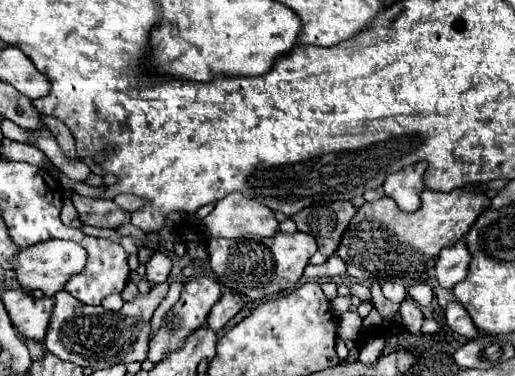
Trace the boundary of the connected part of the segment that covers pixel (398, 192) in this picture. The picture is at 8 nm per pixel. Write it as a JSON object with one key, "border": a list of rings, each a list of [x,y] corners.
{"border":[[[417,162],[385,178],[385,184],[383,184],[385,196],[391,196],[403,212],[415,212],[421,206],[419,196],[425,190],[425,184],[423,184],[425,168],[427,168],[427,162]]]}

